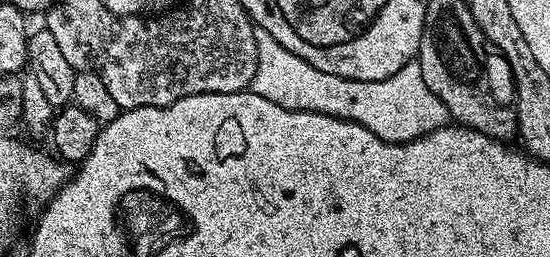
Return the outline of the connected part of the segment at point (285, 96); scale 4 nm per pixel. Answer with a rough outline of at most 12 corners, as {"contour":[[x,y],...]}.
{"contour":[[255,29],[249,89],[411,142],[451,121],[416,60],[384,80],[312,68]]}

